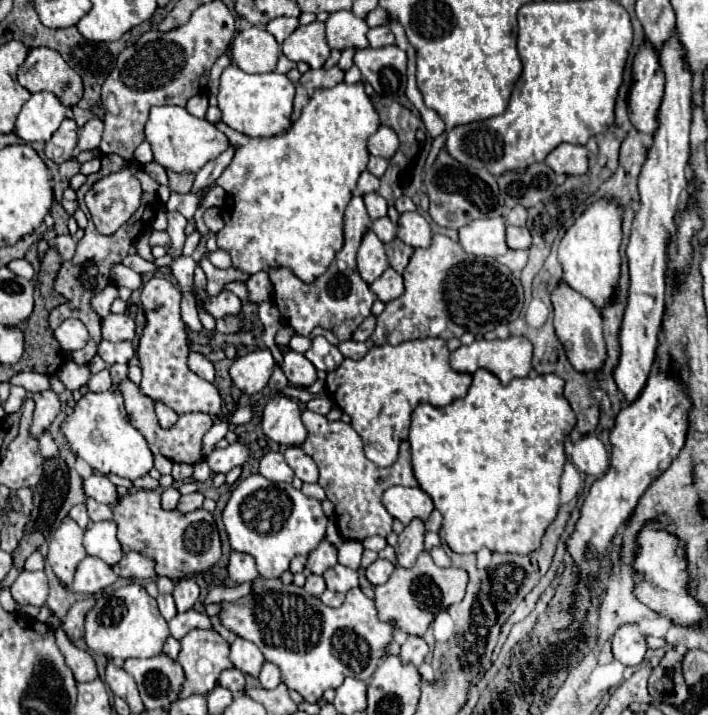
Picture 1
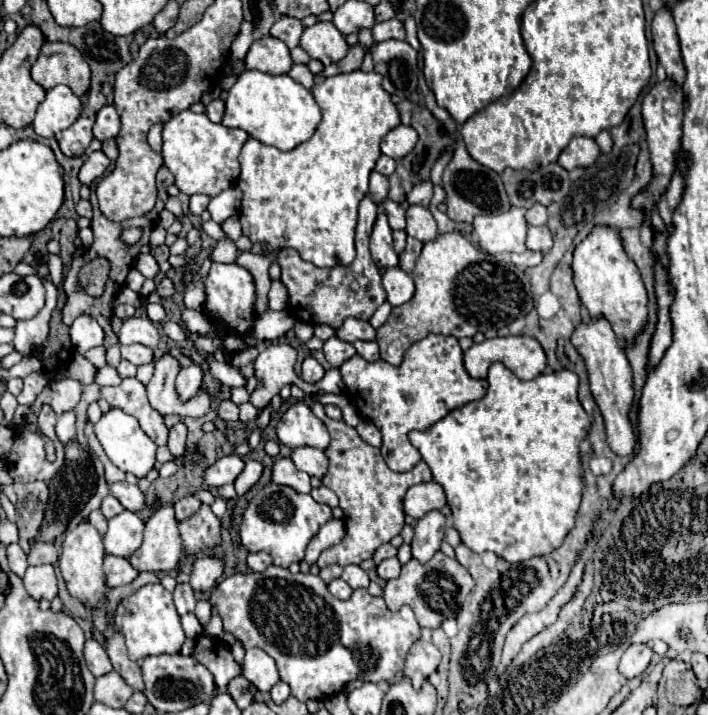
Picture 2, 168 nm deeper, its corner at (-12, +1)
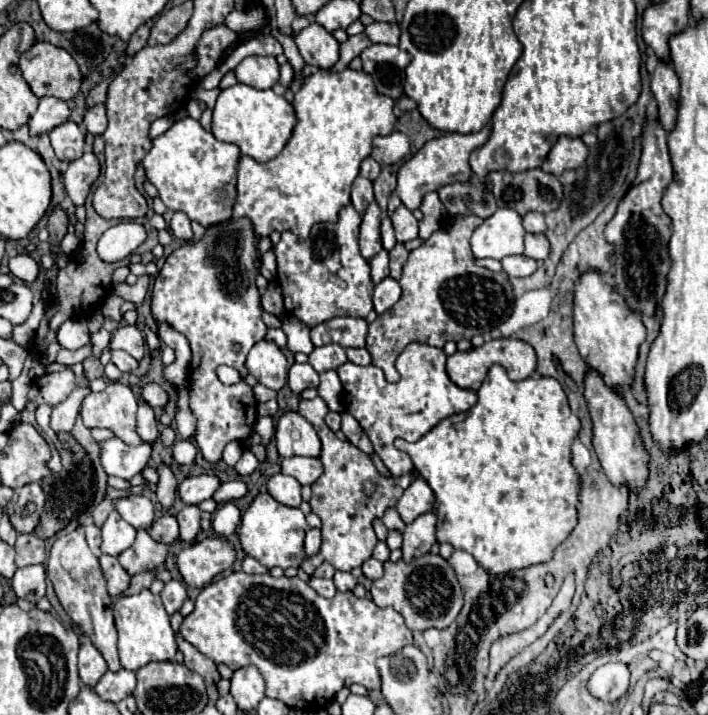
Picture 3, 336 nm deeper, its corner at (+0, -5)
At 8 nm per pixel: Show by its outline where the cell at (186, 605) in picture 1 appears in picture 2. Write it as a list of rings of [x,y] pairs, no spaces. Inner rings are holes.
[[[202,556],[196,558],[192,564],[192,574],[190,574],[190,584],[194,590],[210,590],[216,580],[224,572],[224,558],[216,556]]]

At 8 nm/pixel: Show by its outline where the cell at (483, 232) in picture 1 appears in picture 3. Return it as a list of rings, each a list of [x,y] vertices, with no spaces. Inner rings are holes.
[[[498,208],[488,220],[482,222],[472,234],[472,254],[476,258],[502,260],[504,256],[522,254],[524,228],[518,212],[510,208]]]

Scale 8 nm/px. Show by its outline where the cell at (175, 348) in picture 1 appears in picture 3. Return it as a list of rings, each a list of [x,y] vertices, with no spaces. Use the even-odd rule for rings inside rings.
[[[140,396],[138,402],[138,426],[136,426],[138,434],[142,436],[144,442],[152,442],[158,438],[158,420],[156,414],[152,410],[152,406]]]

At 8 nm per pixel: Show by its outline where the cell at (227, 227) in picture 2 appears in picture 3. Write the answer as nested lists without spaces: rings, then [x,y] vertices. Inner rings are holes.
[[[186,116],[174,122],[168,132],[152,140],[152,148],[142,160],[148,180],[158,188],[160,200],[170,210],[188,214],[190,220],[202,226],[214,226],[232,218],[232,204],[236,198],[236,164],[240,148],[236,144],[220,142],[212,132],[206,132],[198,120]]]

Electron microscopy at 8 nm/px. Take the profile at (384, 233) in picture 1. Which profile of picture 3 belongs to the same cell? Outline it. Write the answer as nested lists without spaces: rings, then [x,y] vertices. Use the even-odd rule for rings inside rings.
[[[382,250],[378,252],[372,260],[370,260],[370,266],[372,266],[372,282],[378,284],[380,280],[384,280],[388,276],[388,252]]]

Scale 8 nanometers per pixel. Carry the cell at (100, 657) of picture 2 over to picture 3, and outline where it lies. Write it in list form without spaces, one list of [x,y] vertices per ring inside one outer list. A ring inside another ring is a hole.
[[[84,642],[78,654],[78,672],[84,686],[94,686],[102,674],[108,670],[102,654],[96,650],[92,642]]]

